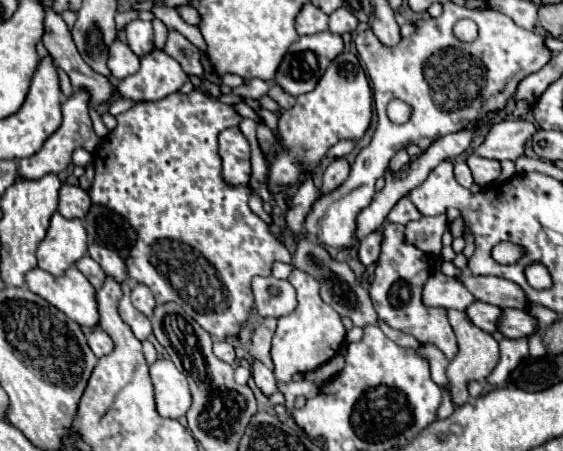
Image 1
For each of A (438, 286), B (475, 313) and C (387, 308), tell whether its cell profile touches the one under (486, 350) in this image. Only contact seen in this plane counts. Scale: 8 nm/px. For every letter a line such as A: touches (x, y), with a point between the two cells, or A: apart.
A: touches (456, 309)
B: touches (476, 325)
C: touches (453, 333)

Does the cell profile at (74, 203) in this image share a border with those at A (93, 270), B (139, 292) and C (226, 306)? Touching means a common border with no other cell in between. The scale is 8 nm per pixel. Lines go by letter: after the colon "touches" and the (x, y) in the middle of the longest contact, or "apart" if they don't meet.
A: apart
B: apart
C: touches (89, 197)

